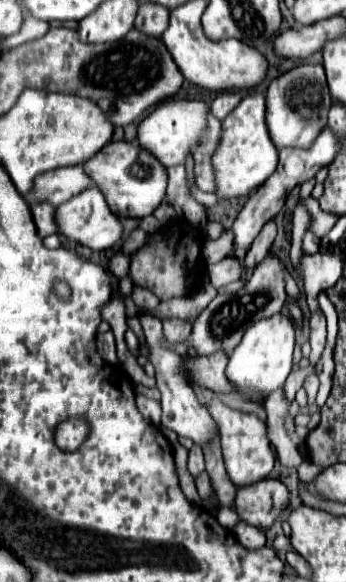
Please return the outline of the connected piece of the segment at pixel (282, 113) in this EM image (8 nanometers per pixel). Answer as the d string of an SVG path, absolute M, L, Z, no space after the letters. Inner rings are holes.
M298 65L288 73L276 77L266 89L266 121L270 125L270 137L278 149L284 147L306 147L322 127L328 123L330 93L322 65Z

